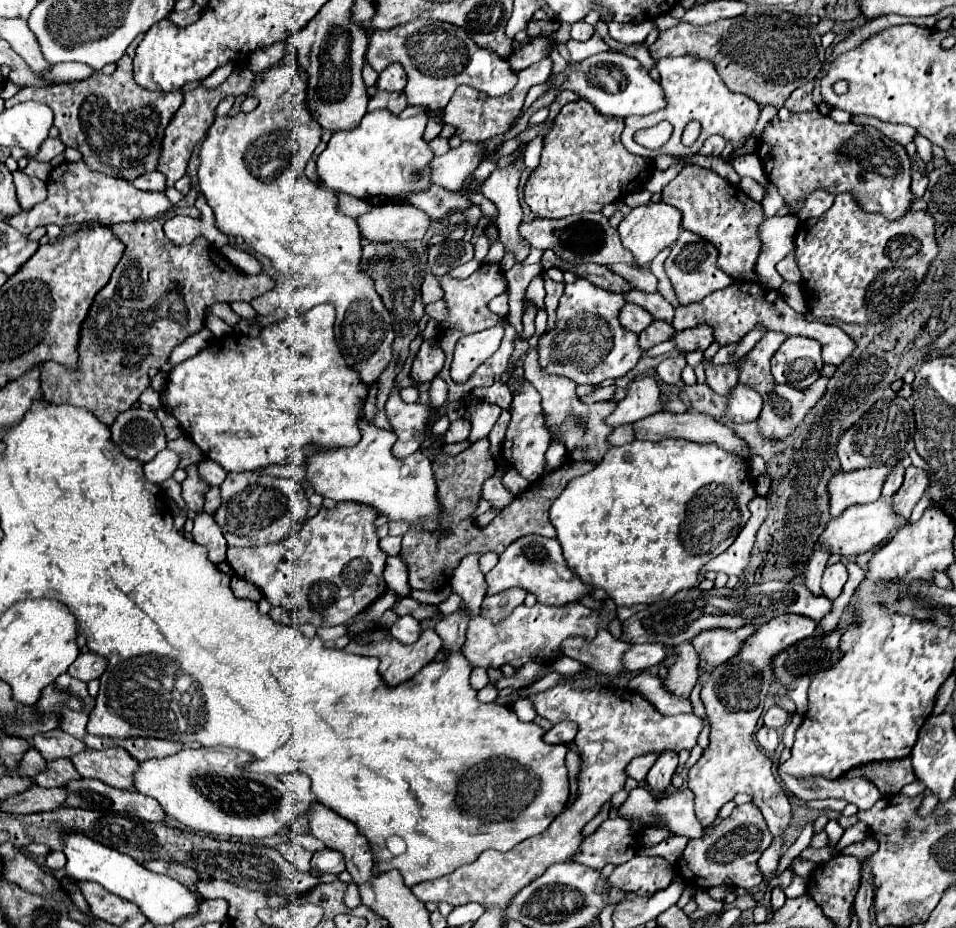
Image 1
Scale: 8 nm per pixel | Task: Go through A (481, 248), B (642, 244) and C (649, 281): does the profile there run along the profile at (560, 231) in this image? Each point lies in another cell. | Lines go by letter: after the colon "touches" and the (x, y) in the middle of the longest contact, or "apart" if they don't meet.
A: apart
B: touches (624, 247)
C: touches (622, 263)

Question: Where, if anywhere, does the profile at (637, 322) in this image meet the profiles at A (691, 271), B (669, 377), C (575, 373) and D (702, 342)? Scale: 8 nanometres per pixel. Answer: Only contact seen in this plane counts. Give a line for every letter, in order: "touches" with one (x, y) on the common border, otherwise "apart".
A: apart
B: apart
C: touches (622, 325)
D: apart

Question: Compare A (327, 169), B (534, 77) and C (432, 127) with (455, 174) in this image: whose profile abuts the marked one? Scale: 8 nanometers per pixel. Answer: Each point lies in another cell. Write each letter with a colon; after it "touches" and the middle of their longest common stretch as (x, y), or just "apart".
A: touches (429, 171)
B: touches (472, 142)
C: apart

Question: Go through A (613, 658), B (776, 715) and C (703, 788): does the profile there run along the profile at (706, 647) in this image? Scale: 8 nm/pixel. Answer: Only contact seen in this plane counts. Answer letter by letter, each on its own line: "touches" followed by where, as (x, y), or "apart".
A: apart
B: apart
C: touches (738, 653)

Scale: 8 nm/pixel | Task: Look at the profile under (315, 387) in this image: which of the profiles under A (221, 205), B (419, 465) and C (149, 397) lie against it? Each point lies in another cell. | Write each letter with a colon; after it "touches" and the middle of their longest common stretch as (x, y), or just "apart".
A: touches (334, 338)
B: touches (339, 446)
C: touches (160, 401)

